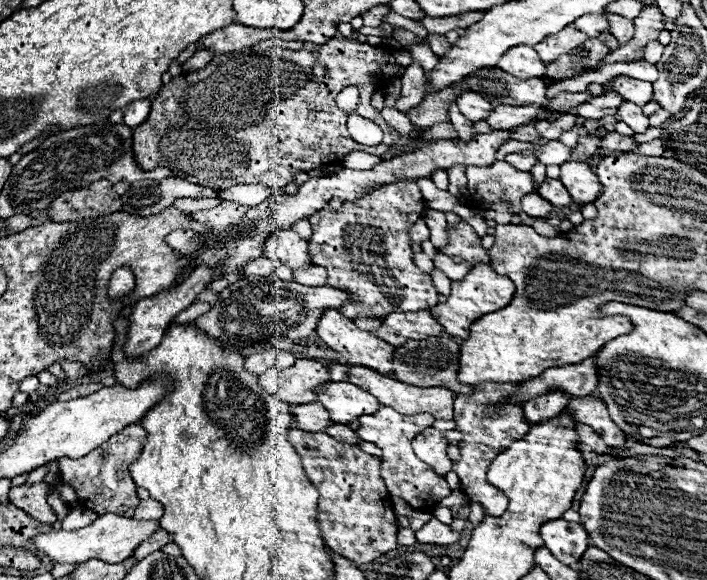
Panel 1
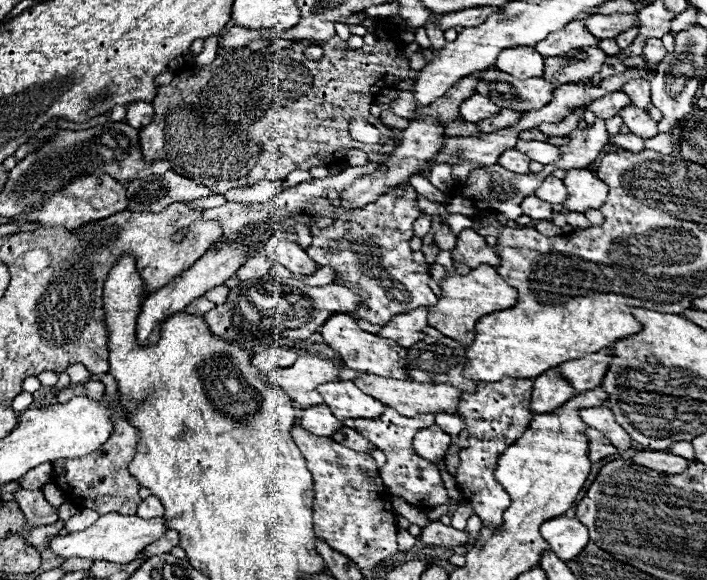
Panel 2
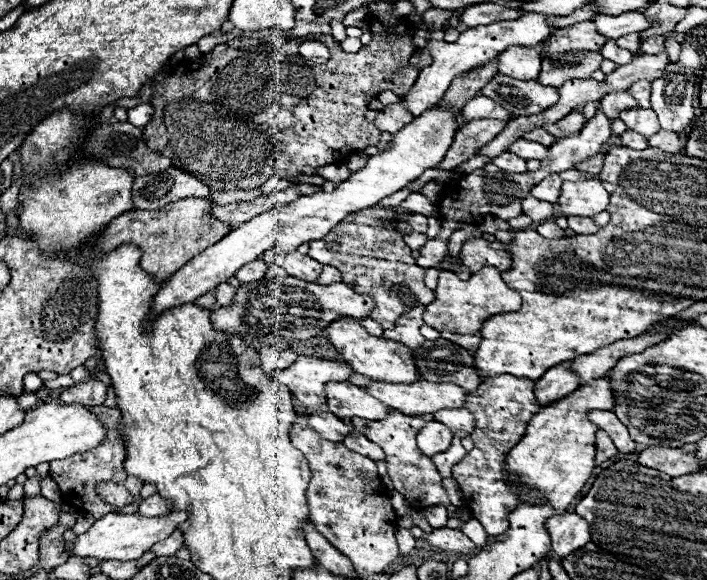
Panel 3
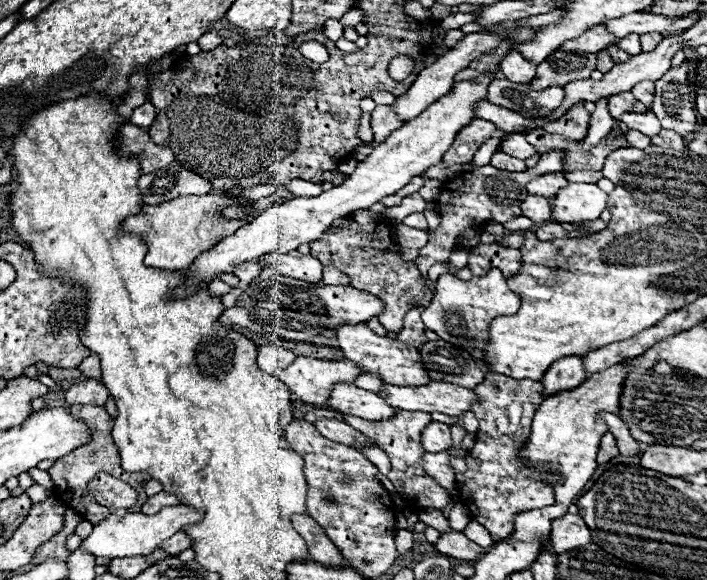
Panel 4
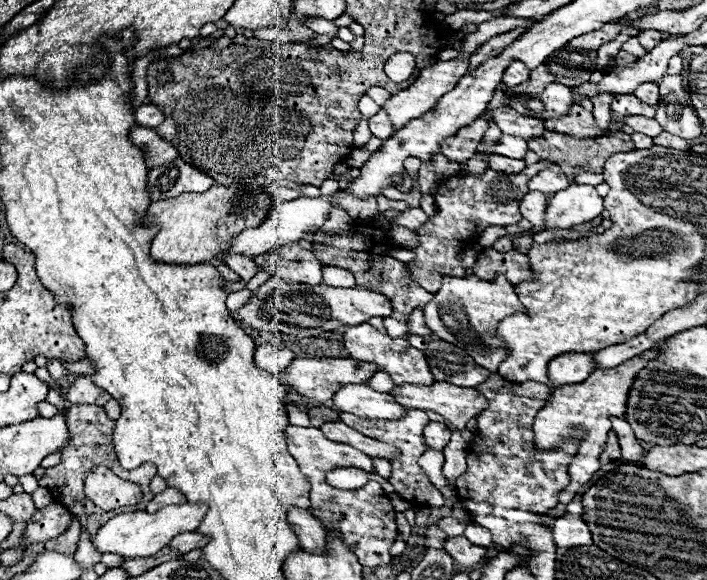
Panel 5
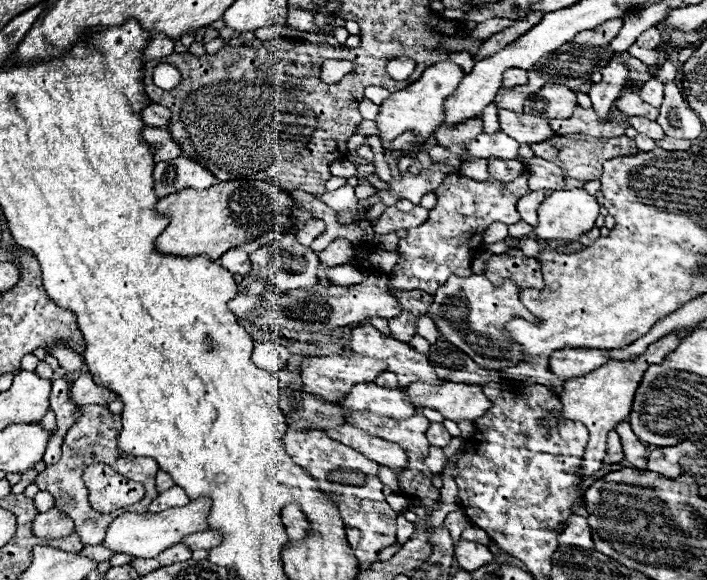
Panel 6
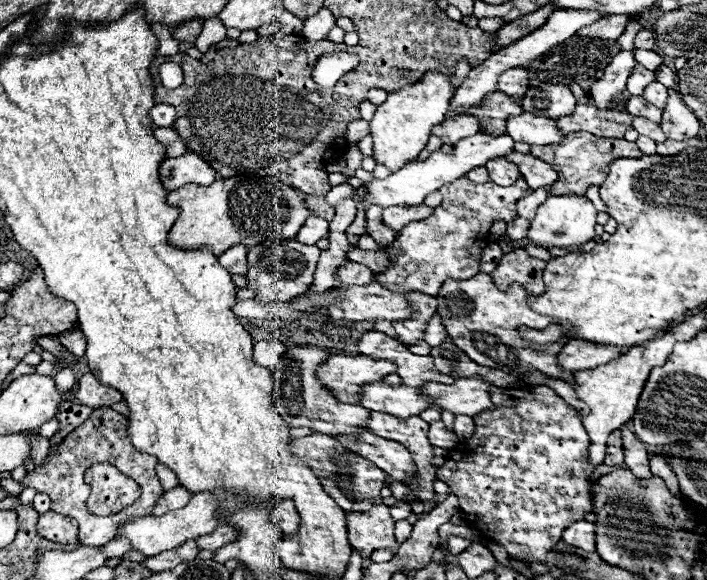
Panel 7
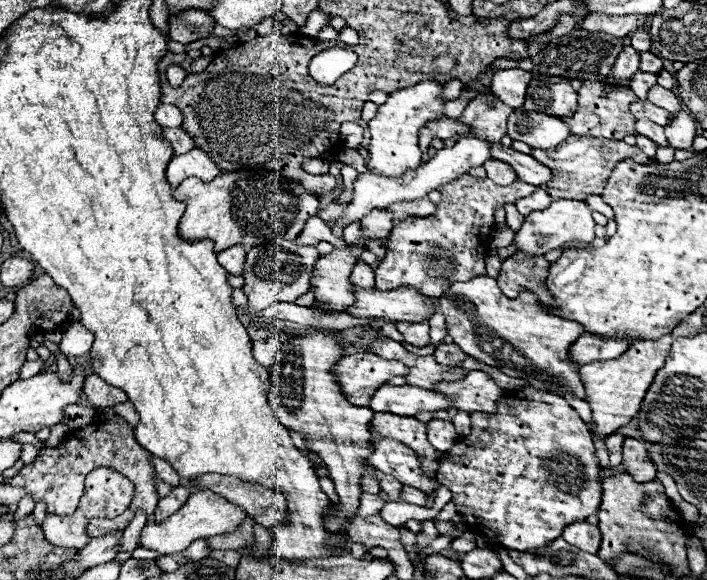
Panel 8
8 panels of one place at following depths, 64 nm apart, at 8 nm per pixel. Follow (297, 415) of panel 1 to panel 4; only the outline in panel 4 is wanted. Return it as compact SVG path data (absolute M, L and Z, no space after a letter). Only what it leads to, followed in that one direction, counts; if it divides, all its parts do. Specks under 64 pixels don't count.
M320 418L320 420L314 422L314 426L316 426L316 430L318 430L324 438L328 438L328 440L332 440L332 442L340 442L340 444L348 444L348 446L352 446L352 444L356 444L356 442L374 444L372 440L364 438L364 434L356 432L356 428L348 426L346 422L334 420L334 418Z

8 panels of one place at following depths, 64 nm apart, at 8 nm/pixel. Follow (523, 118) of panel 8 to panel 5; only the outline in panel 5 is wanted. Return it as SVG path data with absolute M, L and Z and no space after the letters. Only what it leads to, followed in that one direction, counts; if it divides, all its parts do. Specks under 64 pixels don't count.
M508 106L492 110L490 118L504 134L512 134L512 136L518 136L518 138L524 138L524 140L530 140L530 138L544 134L544 124L538 118L522 116Z

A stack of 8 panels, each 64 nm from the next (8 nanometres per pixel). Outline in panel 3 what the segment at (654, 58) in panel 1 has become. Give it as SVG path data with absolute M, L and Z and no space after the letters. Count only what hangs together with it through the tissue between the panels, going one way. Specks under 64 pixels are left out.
M648 38L640 48L646 54L660 54L664 50L664 38Z

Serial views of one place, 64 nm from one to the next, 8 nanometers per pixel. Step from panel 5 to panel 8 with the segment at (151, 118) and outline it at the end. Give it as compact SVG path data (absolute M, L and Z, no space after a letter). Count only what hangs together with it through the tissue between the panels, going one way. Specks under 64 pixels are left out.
M160 104L154 110L154 118L162 128L180 128L180 122L182 122L180 110L176 106L170 106L170 104Z

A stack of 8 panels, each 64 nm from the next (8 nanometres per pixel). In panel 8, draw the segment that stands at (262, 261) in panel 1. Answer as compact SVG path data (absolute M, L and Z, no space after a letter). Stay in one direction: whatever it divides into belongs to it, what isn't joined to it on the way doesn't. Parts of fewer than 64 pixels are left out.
M232 246L228 250L222 250L218 254L218 262L226 268L228 274L242 274L244 268L244 260L246 260L246 248L244 246Z

